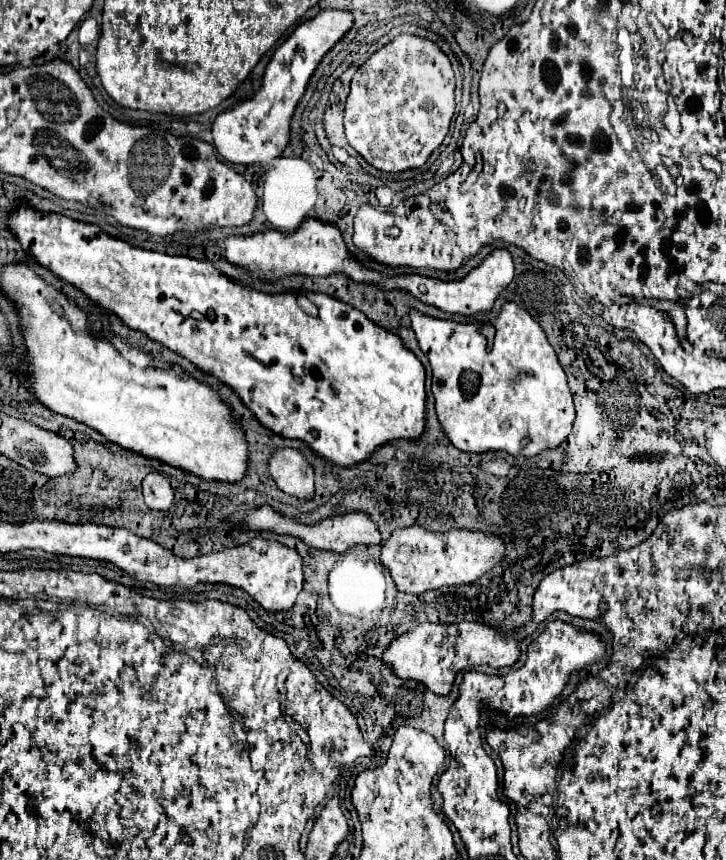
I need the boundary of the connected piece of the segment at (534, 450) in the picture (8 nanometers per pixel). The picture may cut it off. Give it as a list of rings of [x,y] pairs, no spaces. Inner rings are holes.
[[[503,304],[499,318],[493,320],[493,338],[479,334],[473,326],[465,326],[463,322],[433,318],[415,308],[409,310],[409,318],[419,348],[429,358],[433,368],[431,390],[435,396],[437,418],[455,448],[465,452],[503,450],[513,456],[535,456],[547,448],[557,448],[571,434],[575,408],[565,372],[541,326],[517,304]],[[465,386],[475,386],[475,390],[465,392]]]

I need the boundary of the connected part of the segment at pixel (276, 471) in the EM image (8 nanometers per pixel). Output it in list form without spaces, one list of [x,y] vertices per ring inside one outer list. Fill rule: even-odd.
[[[277,448],[269,458],[269,474],[279,490],[297,498],[311,498],[315,484],[315,470],[307,458],[295,448]]]

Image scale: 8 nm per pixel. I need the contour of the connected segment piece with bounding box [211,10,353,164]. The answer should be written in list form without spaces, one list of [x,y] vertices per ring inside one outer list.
[[[321,10],[313,20],[297,26],[297,30],[275,50],[255,96],[221,112],[213,122],[213,144],[225,160],[235,164],[267,164],[283,152],[289,142],[293,110],[301,100],[313,70],[325,52],[331,50],[349,30],[351,22],[353,18],[347,12]]]

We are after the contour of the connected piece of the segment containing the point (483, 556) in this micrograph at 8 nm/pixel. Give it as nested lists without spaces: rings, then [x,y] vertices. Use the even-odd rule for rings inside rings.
[[[413,524],[395,530],[391,538],[381,544],[381,562],[389,568],[399,592],[421,594],[441,586],[471,584],[501,564],[505,552],[507,546],[503,538],[495,534],[485,534],[481,530],[447,530],[439,534]]]

